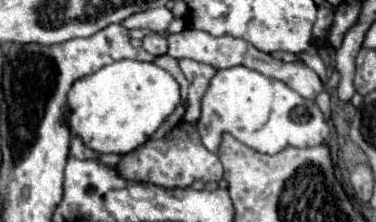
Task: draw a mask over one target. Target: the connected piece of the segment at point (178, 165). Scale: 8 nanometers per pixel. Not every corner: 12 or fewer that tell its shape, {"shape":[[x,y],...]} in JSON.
{"shape":[[181,121],[123,155],[125,179],[167,189],[219,181],[223,165]]}

